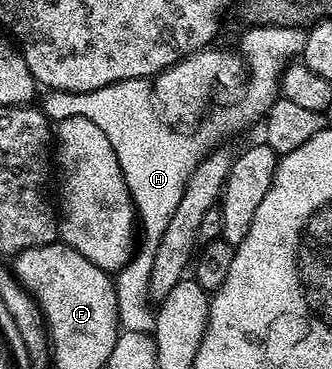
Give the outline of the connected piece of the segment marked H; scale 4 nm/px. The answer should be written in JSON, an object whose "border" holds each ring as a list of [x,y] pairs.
{"border":[[[250,26],[246,31],[249,32],[242,37],[239,47],[239,54],[247,68],[247,82],[240,96],[242,99],[234,107],[225,107],[215,113],[213,111],[193,131],[194,135],[184,135],[184,130],[174,129],[159,118],[149,79],[119,81],[87,93],[50,90],[46,94],[49,96],[43,102],[43,110],[51,121],[87,117],[87,121],[95,121],[95,125],[107,133],[107,141],[111,141],[115,149],[119,169],[133,198],[141,234],[139,246],[134,250],[132,259],[115,275],[117,322],[124,330],[139,333],[153,330],[155,307],[149,298],[151,265],[155,261],[159,237],[163,237],[163,229],[167,229],[167,221],[171,221],[171,213],[175,213],[191,173],[195,173],[201,160],[212,148],[225,141],[232,131],[241,131],[251,126],[256,119],[257,122],[264,120],[271,105],[279,97],[281,75],[285,68],[305,50],[306,32],[301,29]]]}

